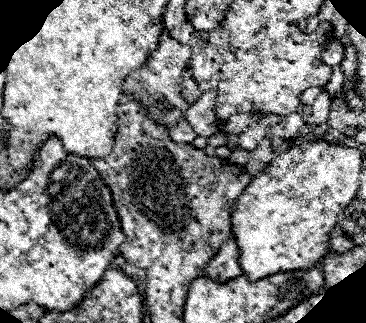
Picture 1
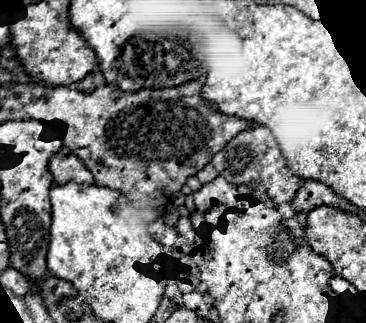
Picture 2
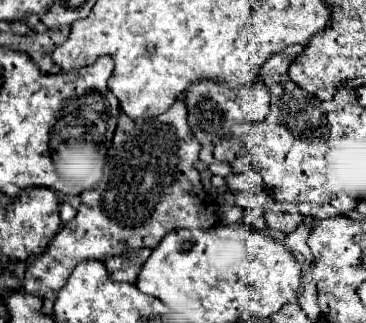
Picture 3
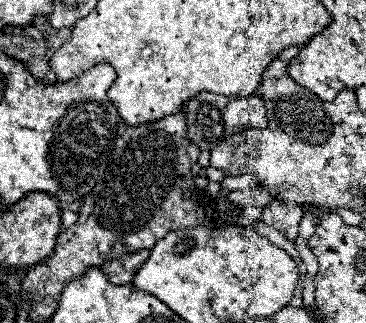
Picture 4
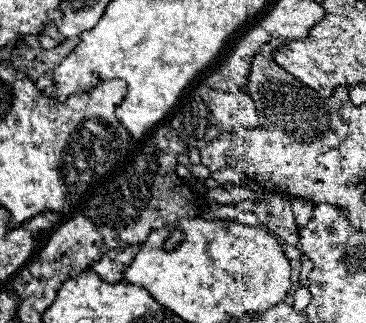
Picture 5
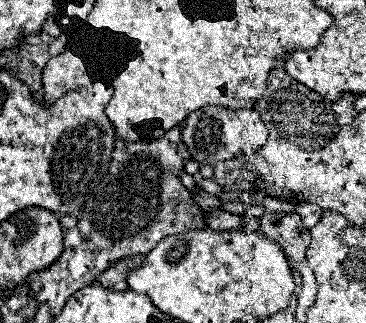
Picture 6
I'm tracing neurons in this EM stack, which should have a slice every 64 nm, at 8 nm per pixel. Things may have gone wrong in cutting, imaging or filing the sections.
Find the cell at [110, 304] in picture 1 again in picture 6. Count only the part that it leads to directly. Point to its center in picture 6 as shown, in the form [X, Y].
[32, 240]

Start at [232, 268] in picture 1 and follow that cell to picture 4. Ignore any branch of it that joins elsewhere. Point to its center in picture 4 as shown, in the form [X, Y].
[121, 271]

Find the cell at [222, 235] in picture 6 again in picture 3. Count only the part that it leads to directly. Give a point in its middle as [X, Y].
[217, 276]

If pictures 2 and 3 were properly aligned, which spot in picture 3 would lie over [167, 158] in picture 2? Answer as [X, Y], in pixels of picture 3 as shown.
[172, 174]

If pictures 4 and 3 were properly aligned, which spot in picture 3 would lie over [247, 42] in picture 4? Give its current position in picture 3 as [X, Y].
[247, 42]

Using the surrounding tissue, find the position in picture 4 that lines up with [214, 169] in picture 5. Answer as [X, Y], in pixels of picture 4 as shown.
[224, 178]

